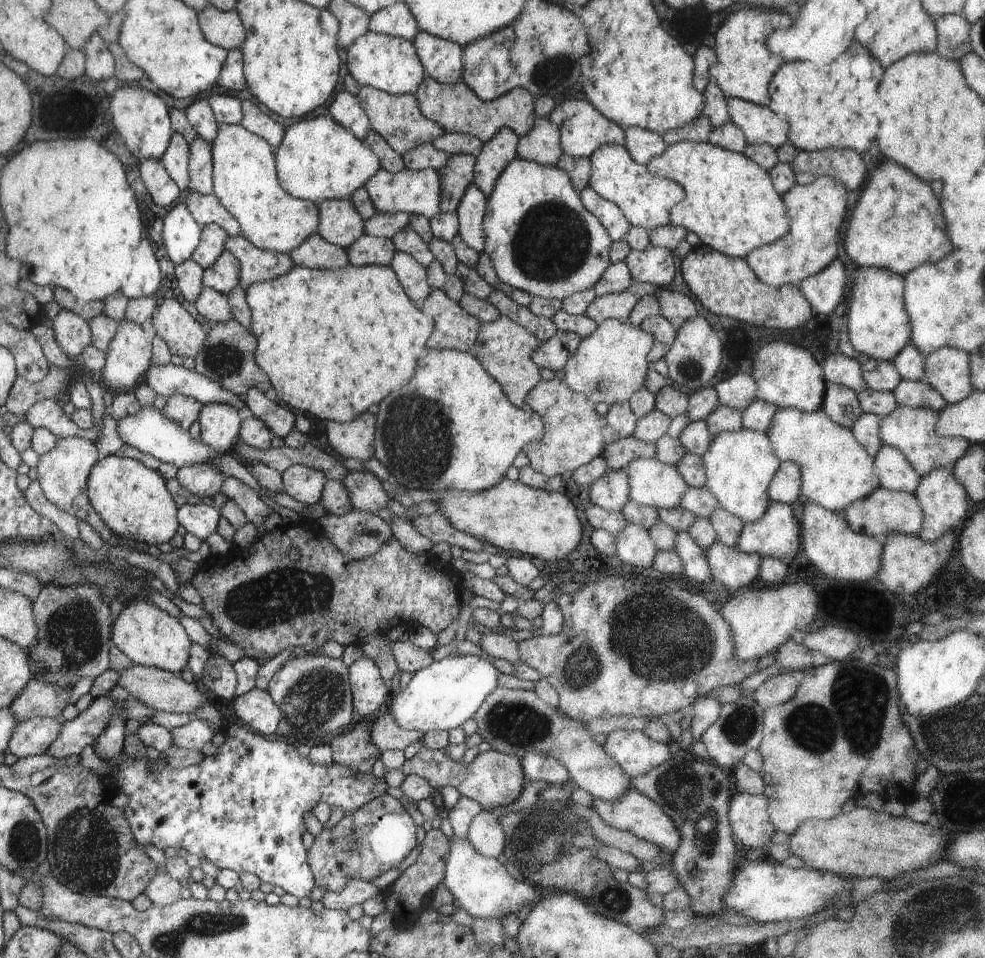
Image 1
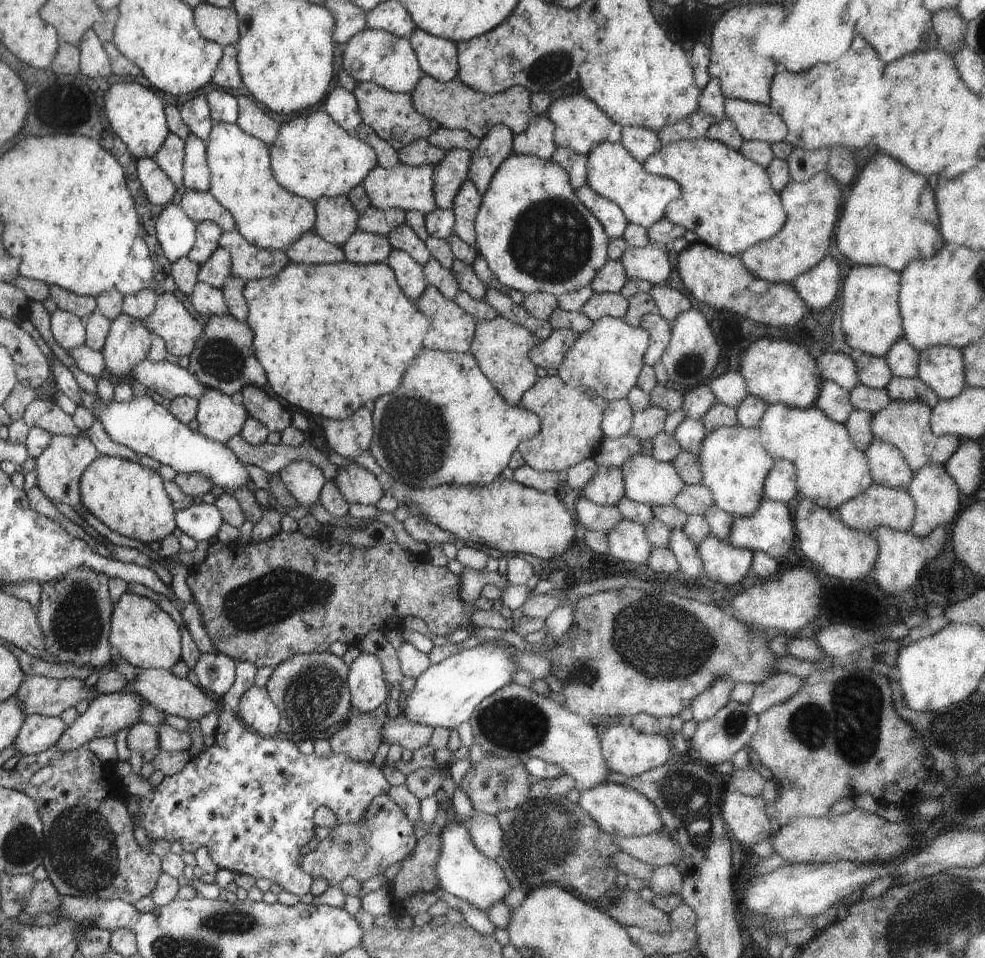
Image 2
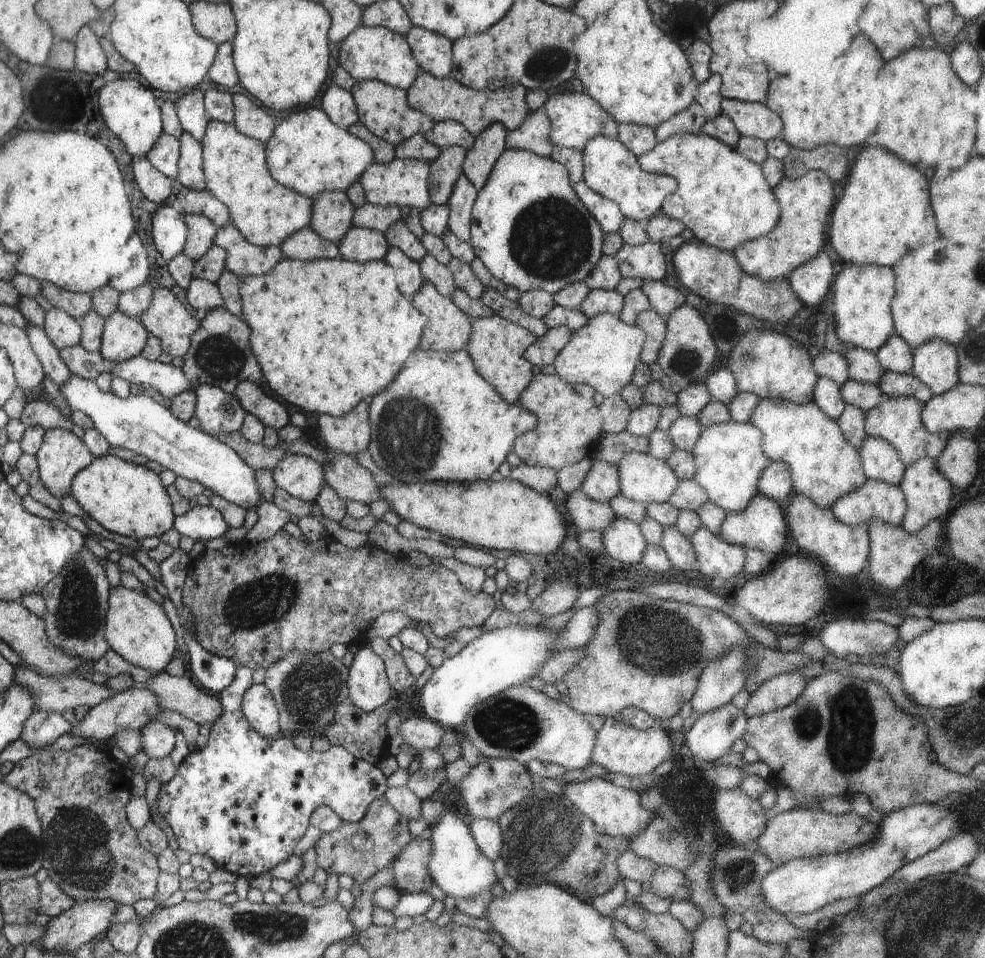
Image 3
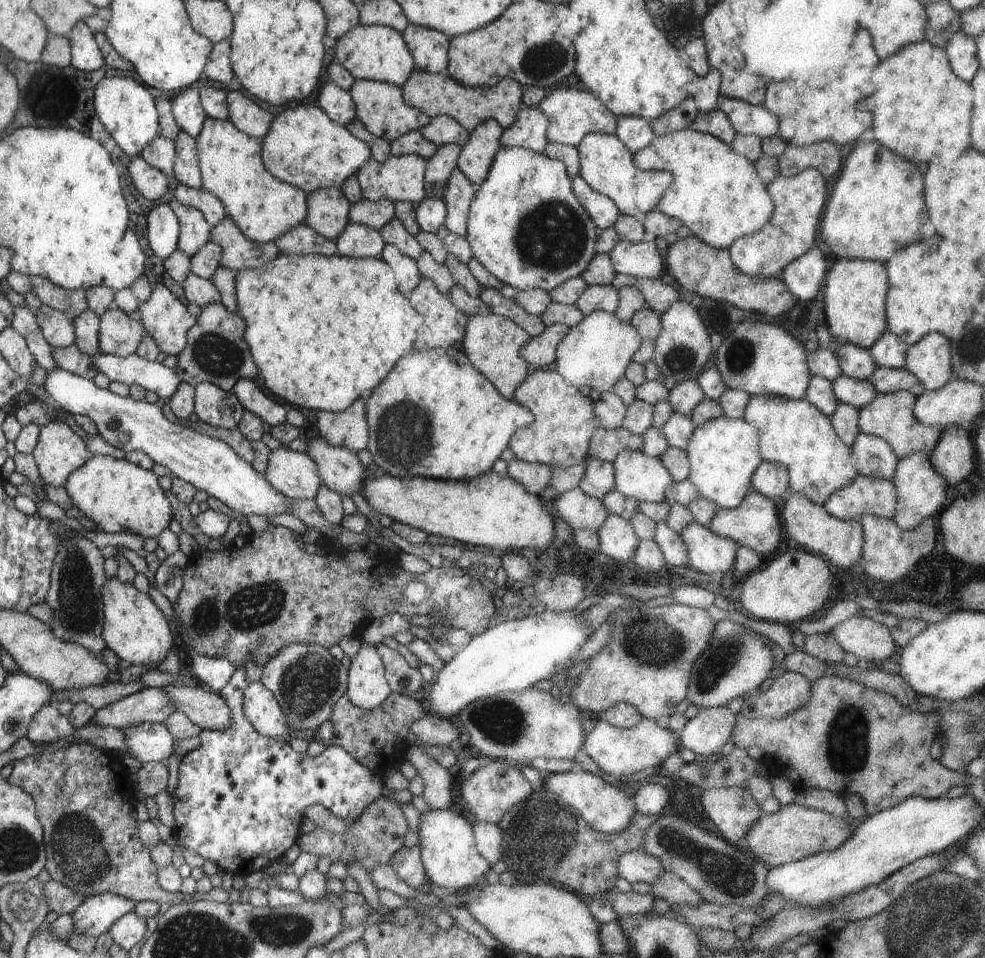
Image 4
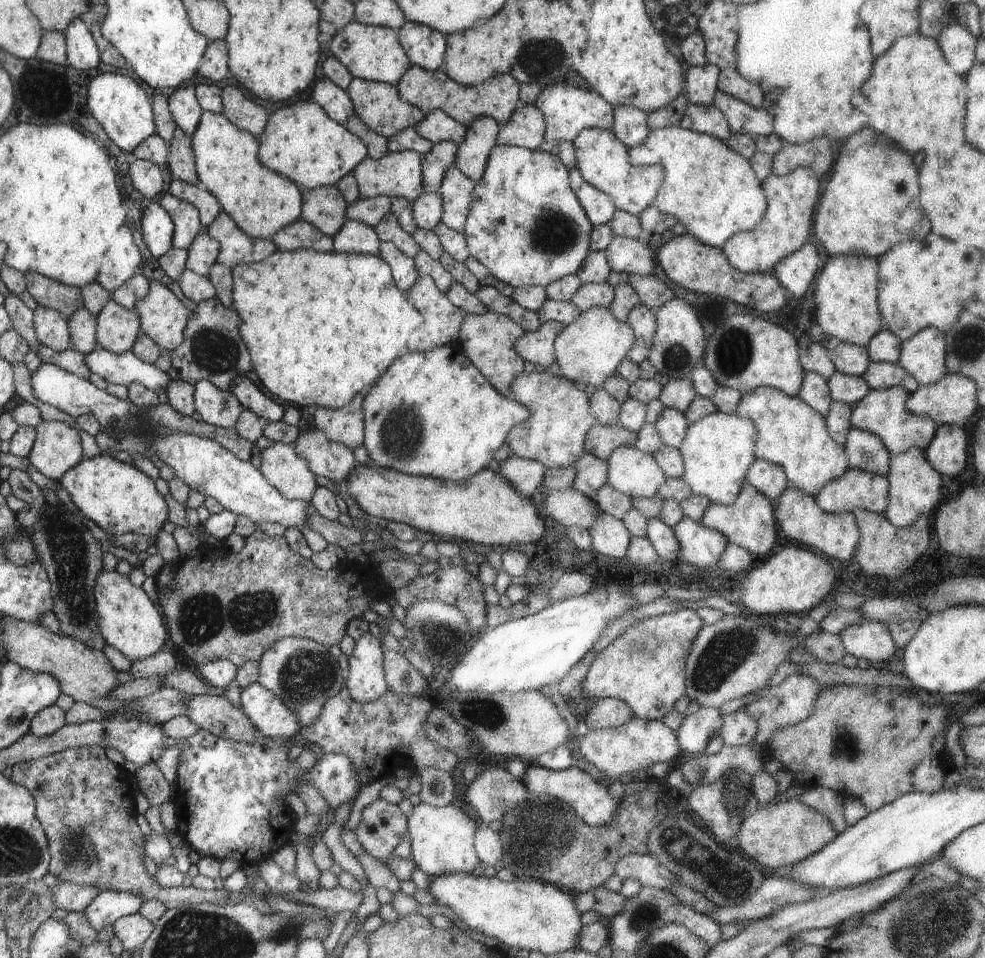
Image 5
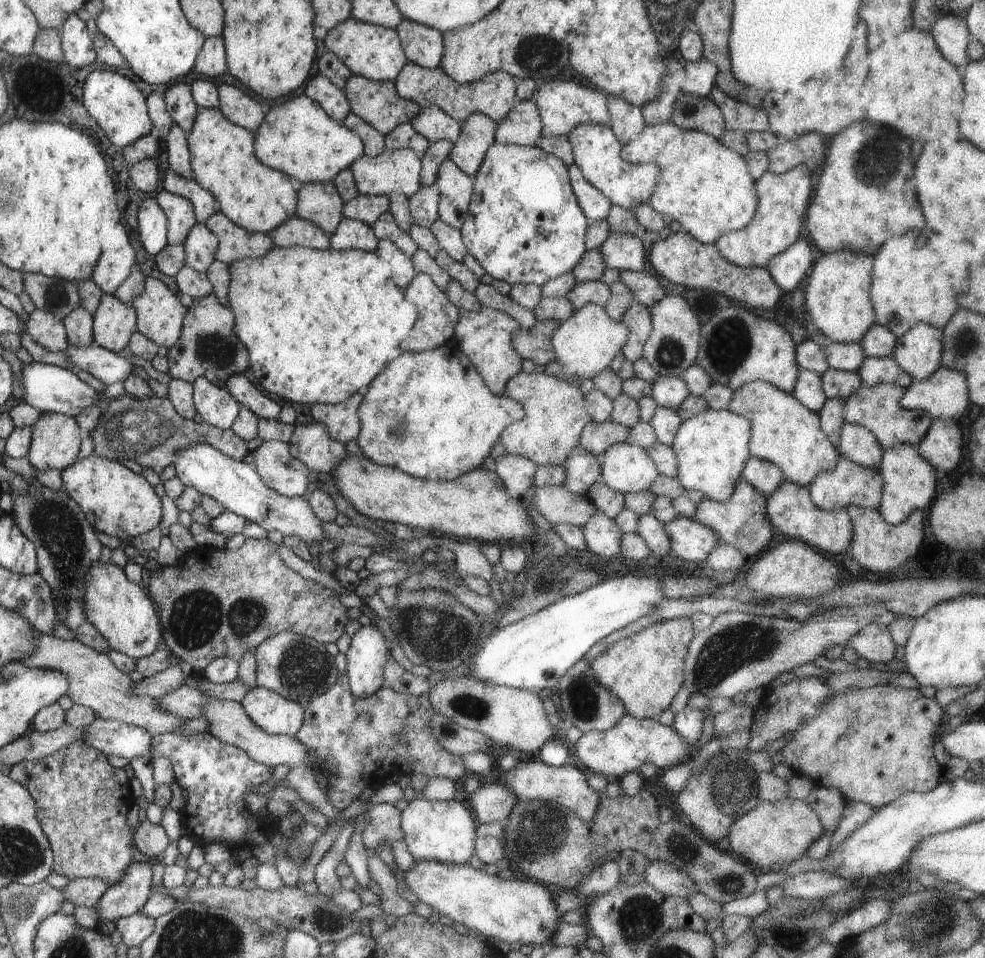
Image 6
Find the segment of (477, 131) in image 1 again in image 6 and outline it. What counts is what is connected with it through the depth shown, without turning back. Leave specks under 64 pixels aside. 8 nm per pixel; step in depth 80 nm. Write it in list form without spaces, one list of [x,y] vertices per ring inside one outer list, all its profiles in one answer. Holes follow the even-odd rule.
[[[408,63],[400,70],[399,77],[394,80],[395,90],[399,97],[416,102],[422,109],[437,107],[447,116],[460,124],[468,120],[472,114],[484,114],[495,120],[497,124],[504,122],[519,101],[518,80],[507,72],[492,72],[470,84],[458,83],[440,66],[424,68],[416,63]]]

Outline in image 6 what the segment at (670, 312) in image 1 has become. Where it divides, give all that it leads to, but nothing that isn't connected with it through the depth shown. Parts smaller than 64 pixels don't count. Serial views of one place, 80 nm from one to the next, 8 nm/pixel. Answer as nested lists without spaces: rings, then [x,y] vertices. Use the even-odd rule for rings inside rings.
[[[644,271],[620,272],[620,281],[632,290],[635,302],[642,304],[644,307],[652,308],[654,304],[658,304],[662,298],[668,296],[657,277],[646,274]]]

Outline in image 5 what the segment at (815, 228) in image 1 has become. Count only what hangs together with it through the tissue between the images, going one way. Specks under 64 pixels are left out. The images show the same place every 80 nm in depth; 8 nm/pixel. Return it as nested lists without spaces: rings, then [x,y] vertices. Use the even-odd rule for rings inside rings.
[[[800,167],[784,176],[770,174],[762,183],[768,199],[768,210],[763,220],[750,232],[740,232],[730,238],[722,250],[732,266],[744,274],[764,274],[776,268],[778,262],[798,252],[808,236],[810,224],[814,224],[814,206],[820,202],[820,182],[814,170]]]

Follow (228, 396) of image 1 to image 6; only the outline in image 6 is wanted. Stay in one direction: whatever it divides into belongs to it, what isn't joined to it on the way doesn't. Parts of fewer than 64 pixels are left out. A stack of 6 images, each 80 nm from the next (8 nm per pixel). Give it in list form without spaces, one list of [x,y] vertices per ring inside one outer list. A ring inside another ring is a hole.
[[[97,345],[92,346],[68,346],[64,352],[68,360],[72,362],[74,371],[84,370],[98,378],[104,385],[115,382],[124,382],[130,374],[136,375],[138,364],[132,362],[126,356],[120,356]]]

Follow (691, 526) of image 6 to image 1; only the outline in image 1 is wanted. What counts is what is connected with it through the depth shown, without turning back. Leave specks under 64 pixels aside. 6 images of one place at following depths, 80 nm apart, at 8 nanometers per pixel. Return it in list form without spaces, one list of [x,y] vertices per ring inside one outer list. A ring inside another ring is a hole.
[[[716,540],[704,551],[704,556],[710,565],[712,580],[718,582],[718,584],[722,584],[722,586],[726,586],[728,590],[738,590],[742,586],[750,584],[754,579],[759,578],[761,559],[759,554],[748,554],[734,547],[726,546]]]

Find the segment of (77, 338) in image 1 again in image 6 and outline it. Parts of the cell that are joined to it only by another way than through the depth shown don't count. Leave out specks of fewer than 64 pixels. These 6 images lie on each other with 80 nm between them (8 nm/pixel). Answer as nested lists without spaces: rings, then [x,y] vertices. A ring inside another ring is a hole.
[[[35,309],[25,331],[37,344],[50,352],[65,352],[70,346],[63,321],[50,312]]]

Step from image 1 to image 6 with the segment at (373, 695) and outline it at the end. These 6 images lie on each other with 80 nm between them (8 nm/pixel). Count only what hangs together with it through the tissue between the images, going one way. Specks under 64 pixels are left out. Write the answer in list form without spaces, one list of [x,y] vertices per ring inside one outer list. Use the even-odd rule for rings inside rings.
[[[373,624],[361,627],[351,638],[352,644],[345,654],[347,668],[343,676],[347,678],[350,690],[356,698],[368,698],[384,687],[386,676],[384,666],[388,663],[388,644],[380,634],[380,630]]]

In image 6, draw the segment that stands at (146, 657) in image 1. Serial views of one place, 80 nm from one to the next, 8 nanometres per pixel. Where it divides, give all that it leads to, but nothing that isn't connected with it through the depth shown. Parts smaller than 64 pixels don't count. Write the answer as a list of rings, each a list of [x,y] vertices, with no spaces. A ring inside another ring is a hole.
[[[96,562],[84,578],[84,608],[88,622],[107,639],[112,649],[134,660],[156,652],[163,628],[146,590],[124,576],[124,570],[112,562]]]

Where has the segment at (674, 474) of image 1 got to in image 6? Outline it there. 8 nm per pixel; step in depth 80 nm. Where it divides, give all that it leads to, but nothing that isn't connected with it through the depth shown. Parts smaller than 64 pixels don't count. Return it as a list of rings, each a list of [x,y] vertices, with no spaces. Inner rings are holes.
[[[630,443],[610,446],[599,458],[601,481],[624,495],[648,492],[660,476],[659,467],[652,462],[651,456],[643,448]]]

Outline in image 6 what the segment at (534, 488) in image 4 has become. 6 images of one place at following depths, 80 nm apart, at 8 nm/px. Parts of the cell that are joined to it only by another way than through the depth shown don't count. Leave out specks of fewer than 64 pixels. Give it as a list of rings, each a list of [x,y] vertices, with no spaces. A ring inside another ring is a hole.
[[[512,454],[500,456],[495,461],[494,473],[504,482],[504,487],[512,498],[523,497],[534,486],[534,476],[540,468],[536,462]]]

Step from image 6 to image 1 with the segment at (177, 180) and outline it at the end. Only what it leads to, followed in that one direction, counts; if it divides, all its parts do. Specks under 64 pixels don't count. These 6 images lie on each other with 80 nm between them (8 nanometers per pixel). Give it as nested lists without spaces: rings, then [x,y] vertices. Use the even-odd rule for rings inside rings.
[[[192,191],[184,202],[201,227],[214,223],[223,227],[229,236],[241,234],[240,222],[222,205],[216,194]]]

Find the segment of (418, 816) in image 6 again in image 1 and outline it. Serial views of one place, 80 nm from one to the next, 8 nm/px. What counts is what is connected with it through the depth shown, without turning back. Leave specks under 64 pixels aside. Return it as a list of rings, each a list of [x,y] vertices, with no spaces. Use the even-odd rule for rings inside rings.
[[[456,836],[451,840],[451,853],[447,858],[443,883],[453,894],[453,898],[460,902],[463,910],[480,919],[502,920],[510,913],[517,914],[524,902],[534,902],[540,898],[540,894],[532,888],[532,883],[527,880],[524,882],[512,880],[498,860],[481,855],[471,842]]]

